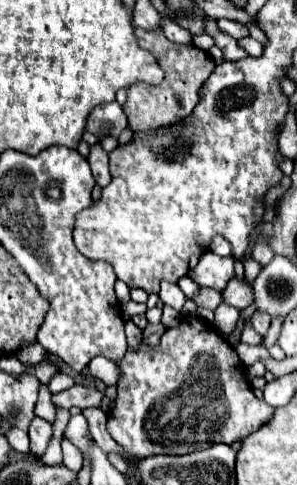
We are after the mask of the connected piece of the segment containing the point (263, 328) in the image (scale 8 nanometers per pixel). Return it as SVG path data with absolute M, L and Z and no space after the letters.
M254 313L254 315L250 317L250 325L254 327L256 333L260 333L260 335L264 337L266 331L268 331L268 327L270 327L270 319L264 317L264 313Z

